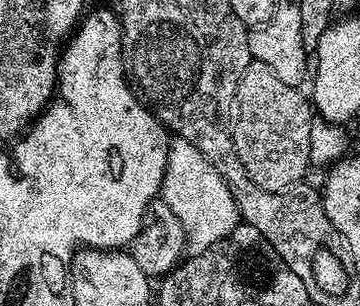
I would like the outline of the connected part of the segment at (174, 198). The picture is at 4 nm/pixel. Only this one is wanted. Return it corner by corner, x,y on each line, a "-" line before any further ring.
174,137
169,143
167,168
163,172
159,198
167,204
167,208
171,208
171,212
175,212
175,216
179,216
190,255
211,248
211,244
215,244
220,238
226,238
242,221
224,176
208,162
199,148
183,138

